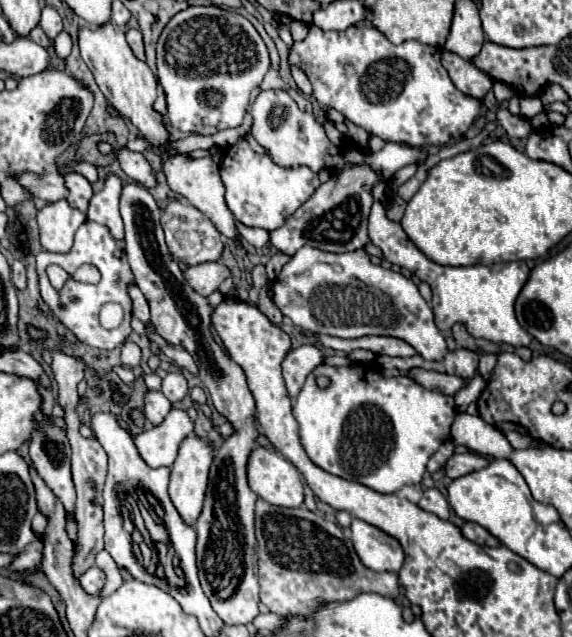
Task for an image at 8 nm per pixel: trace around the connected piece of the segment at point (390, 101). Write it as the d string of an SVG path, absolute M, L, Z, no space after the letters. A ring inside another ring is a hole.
M312 26L306 40L294 42L288 60L290 64L296 64L306 70L314 86L314 98L320 106L338 110L340 114L344 114L344 118L364 128L370 136L408 146L446 146L466 134L466 130L476 120L482 102L462 94L452 84L448 72L440 62L440 56L440 48L424 46L416 40L408 40L400 46L394 46L388 38L384 38L384 34L380 34L372 26L350 26L342 32L324 32Z

